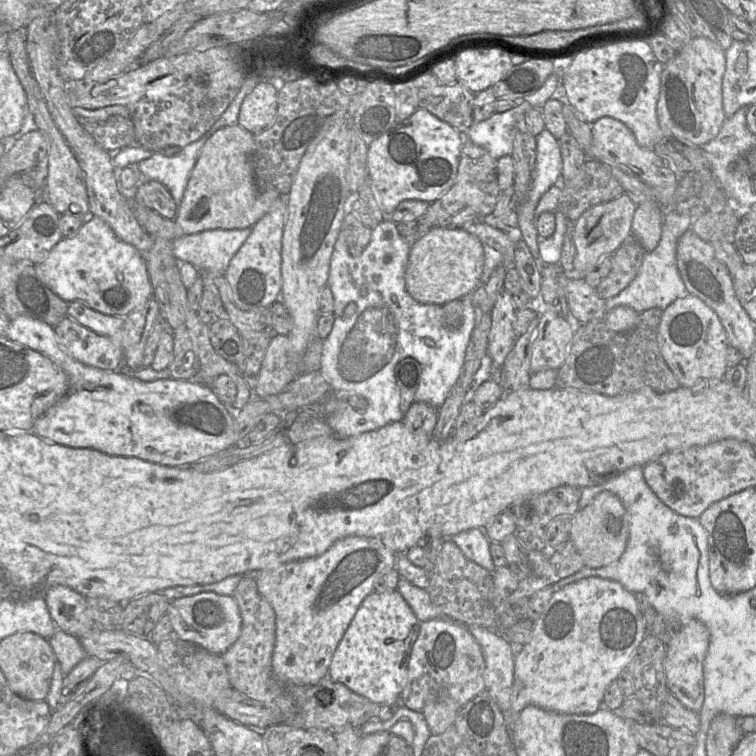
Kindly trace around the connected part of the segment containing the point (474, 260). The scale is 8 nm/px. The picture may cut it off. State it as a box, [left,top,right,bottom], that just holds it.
[405,227,484,305]

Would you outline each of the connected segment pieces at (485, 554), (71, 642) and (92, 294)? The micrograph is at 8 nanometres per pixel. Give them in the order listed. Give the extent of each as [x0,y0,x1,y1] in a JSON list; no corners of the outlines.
[[445,528,496,573],[48,629,87,677],[36,214,152,317]]

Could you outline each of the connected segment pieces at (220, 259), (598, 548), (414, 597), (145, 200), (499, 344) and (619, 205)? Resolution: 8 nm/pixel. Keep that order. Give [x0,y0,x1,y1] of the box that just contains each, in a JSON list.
[[171,228,252,275],[569,491,630,568],[397,578,456,623],[136,179,176,220],[487,288,518,367],[565,195,636,279]]

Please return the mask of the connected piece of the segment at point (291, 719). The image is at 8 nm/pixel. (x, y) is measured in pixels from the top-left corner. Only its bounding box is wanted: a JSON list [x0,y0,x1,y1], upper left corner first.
[222,577,381,734]

